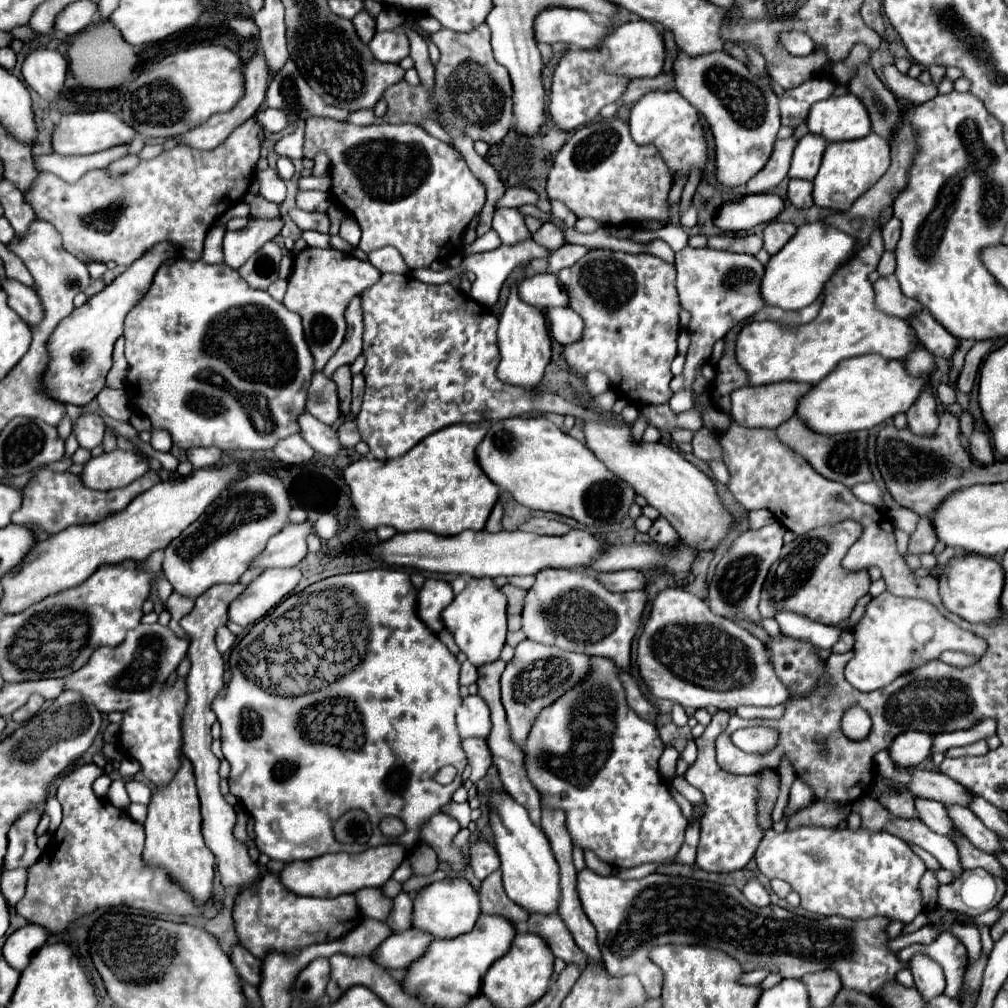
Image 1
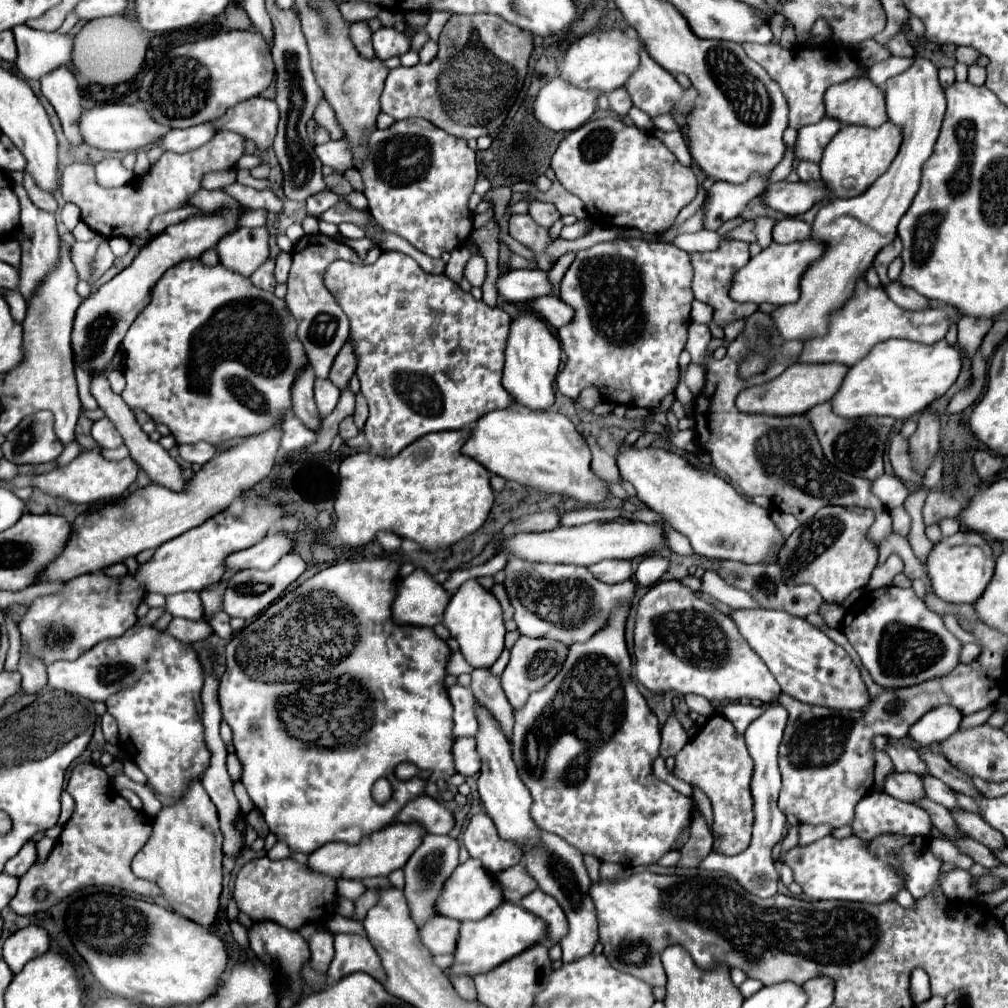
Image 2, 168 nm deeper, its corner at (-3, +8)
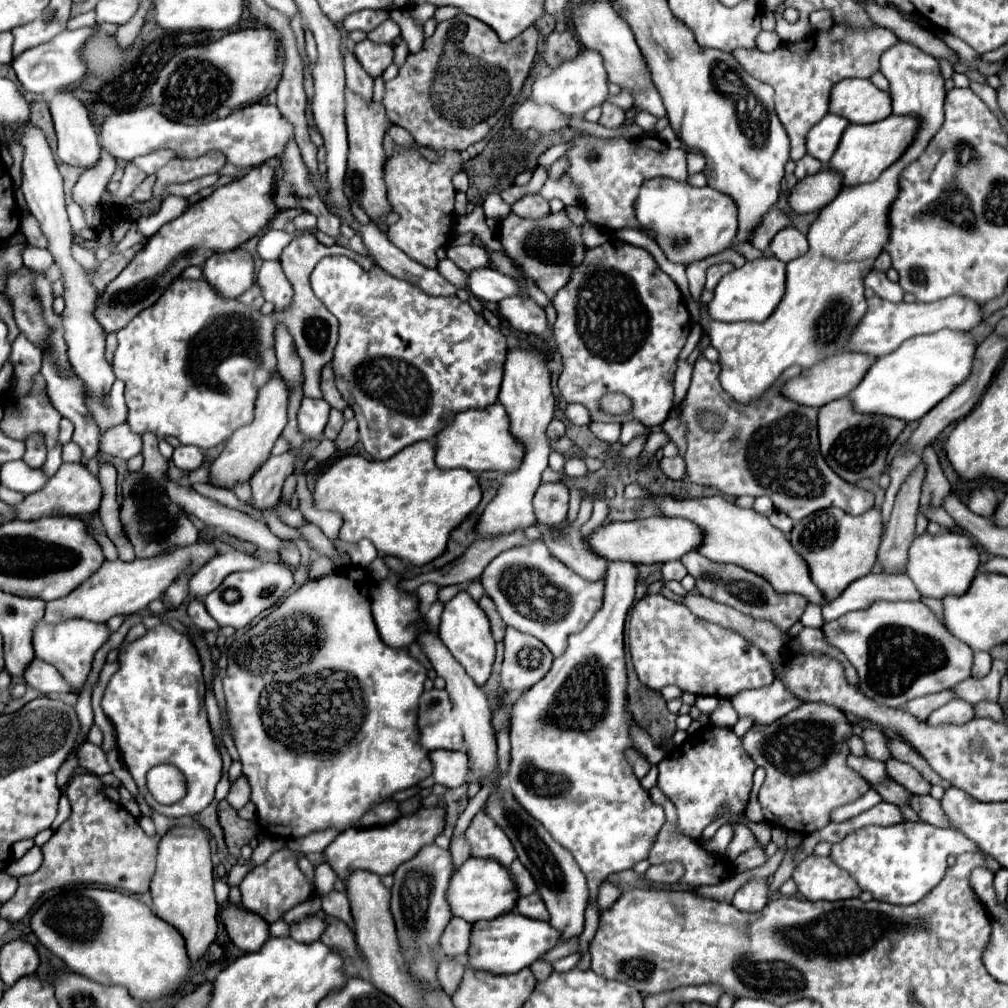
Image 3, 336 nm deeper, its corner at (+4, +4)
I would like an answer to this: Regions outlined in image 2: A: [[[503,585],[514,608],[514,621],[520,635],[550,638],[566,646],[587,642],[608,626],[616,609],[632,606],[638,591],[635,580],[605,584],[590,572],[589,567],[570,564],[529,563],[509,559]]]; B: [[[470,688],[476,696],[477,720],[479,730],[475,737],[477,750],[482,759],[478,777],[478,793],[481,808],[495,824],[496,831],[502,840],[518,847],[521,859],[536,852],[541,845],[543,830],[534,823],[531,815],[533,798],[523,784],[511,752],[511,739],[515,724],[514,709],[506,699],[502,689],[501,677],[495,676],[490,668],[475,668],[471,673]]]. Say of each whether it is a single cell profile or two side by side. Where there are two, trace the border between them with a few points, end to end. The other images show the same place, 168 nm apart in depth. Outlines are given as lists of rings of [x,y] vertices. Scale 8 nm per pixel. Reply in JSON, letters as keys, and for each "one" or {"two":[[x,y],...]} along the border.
{"A":"one","B":{"two":[[478,703],[489,712],[501,732],[510,741]]}}

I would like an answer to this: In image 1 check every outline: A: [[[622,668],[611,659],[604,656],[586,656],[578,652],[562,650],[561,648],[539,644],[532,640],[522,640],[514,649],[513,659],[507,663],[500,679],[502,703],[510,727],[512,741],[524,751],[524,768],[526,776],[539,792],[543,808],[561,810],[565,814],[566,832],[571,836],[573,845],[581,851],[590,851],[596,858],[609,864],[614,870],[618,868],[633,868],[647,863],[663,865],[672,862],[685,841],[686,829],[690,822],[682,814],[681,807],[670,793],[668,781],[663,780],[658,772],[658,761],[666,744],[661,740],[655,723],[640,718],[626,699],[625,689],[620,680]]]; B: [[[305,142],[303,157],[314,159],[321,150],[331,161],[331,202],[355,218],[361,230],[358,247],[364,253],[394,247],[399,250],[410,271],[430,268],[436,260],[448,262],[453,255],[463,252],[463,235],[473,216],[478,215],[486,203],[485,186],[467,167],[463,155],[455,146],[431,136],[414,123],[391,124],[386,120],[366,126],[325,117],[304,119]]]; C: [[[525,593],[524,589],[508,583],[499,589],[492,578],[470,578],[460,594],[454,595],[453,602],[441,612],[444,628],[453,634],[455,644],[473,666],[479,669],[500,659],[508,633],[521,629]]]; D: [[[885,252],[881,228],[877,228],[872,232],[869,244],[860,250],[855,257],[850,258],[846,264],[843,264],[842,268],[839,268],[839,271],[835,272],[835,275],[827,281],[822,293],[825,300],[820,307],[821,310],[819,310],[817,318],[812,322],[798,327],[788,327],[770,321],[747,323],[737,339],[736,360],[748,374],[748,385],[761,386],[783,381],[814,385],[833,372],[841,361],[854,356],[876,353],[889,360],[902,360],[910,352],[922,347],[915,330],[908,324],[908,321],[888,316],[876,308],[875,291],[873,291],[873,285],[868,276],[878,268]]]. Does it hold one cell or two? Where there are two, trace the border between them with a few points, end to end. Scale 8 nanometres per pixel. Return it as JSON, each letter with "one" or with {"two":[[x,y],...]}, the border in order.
{"A":{"two":[[589,657],[589,669],[578,682],[534,718],[522,747]]},"B":"one","C":{"two":[[500,589],[506,598],[506,627],[508,632]]},"D":"one"}

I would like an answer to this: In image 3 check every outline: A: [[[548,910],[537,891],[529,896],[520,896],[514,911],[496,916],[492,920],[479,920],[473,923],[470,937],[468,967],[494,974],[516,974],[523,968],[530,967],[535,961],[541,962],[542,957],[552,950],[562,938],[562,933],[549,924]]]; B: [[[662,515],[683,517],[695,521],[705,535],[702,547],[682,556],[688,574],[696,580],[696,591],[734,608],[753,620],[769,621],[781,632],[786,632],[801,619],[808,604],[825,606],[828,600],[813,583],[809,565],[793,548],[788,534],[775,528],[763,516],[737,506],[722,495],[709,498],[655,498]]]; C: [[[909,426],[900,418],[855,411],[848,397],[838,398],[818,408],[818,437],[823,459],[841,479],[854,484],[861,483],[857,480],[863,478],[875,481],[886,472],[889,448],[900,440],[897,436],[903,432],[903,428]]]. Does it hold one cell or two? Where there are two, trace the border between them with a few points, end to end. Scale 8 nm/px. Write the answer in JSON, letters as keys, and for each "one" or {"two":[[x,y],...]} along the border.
{"A":{"two":[[513,911],[534,919],[547,921]]},"B":{"two":[[698,550],[713,561],[734,563],[749,569],[776,591],[795,593],[808,603]]},"C":"one"}

